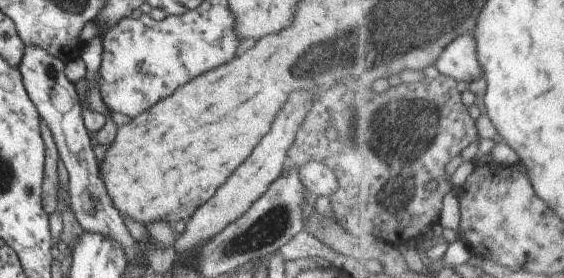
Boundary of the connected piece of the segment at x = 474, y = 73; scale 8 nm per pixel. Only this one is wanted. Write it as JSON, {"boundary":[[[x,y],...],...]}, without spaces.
{"boundary":[[[475,33],[464,34],[451,43],[436,65],[445,78],[464,81],[468,85],[487,77],[479,58],[479,43]]]}

